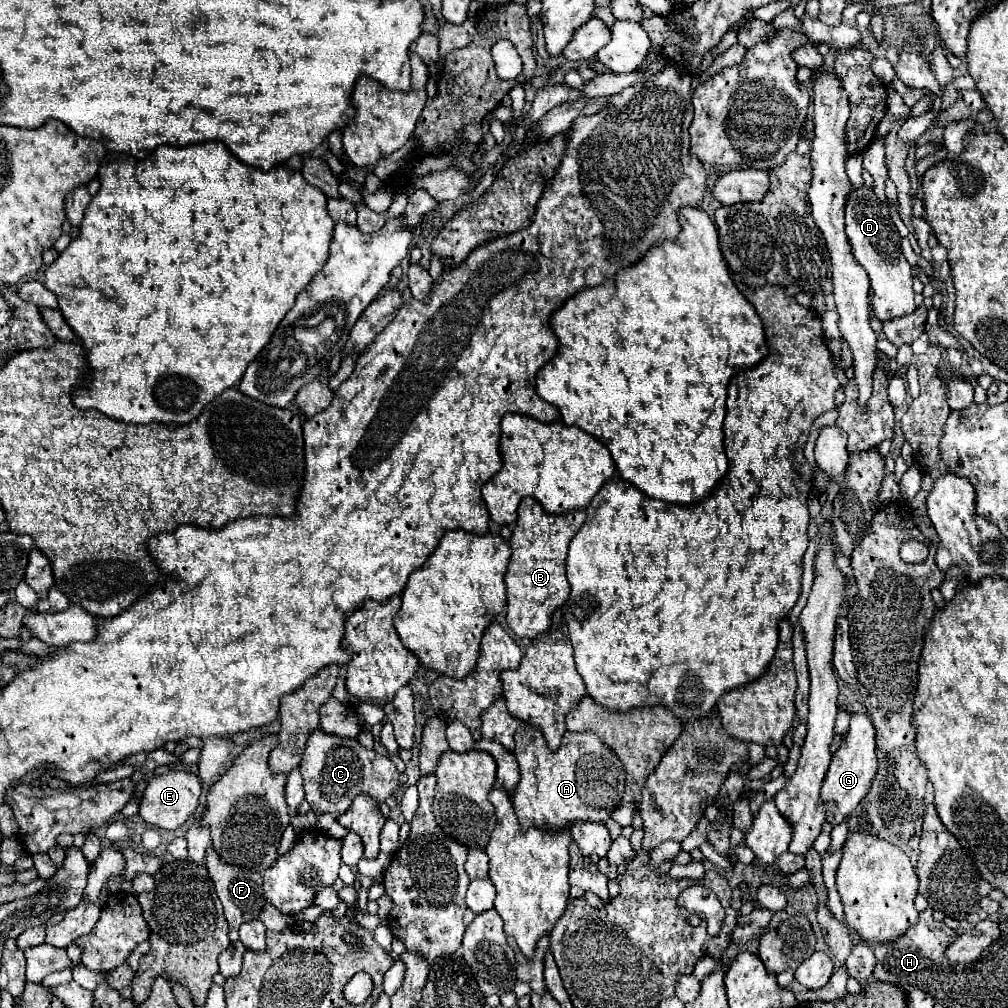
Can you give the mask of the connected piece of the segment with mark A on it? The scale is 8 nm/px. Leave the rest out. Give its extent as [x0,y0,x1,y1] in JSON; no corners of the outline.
[512,725,626,829]

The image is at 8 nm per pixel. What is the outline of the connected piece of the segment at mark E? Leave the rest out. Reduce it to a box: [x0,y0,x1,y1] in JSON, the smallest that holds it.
[138,771,202,831]

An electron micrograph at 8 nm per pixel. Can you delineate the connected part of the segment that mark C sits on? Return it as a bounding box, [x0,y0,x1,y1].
[300,729,400,817]

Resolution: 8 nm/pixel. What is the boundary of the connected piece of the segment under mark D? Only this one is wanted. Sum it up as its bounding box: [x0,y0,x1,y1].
[846,187,916,323]

